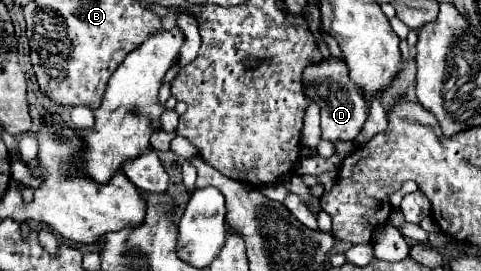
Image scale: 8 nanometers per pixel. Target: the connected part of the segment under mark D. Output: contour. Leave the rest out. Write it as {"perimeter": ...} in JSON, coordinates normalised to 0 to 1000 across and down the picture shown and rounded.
{"perimeter":[[[676,218],[659,240],[642,240],[630,262],[630,306],[634,306],[634,343],[638,358],[659,380],[667,395],[665,410],[665,469],[667,506],[680,520],[734,520],[759,439],[763,439],[763,402],[767,380],[755,365],[751,336],[738,321],[738,306],[726,292],[726,255],[717,240],[717,225],[705,218]]]}

